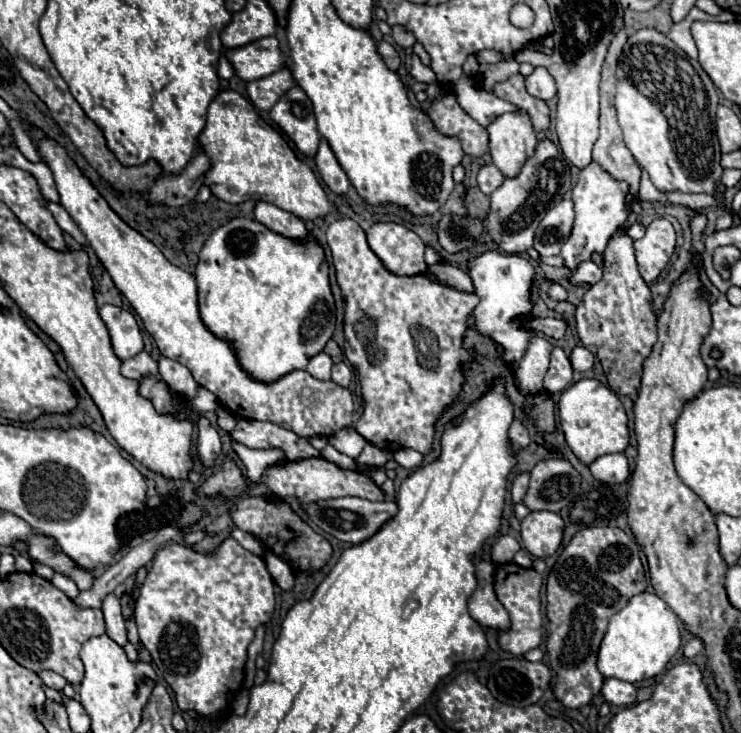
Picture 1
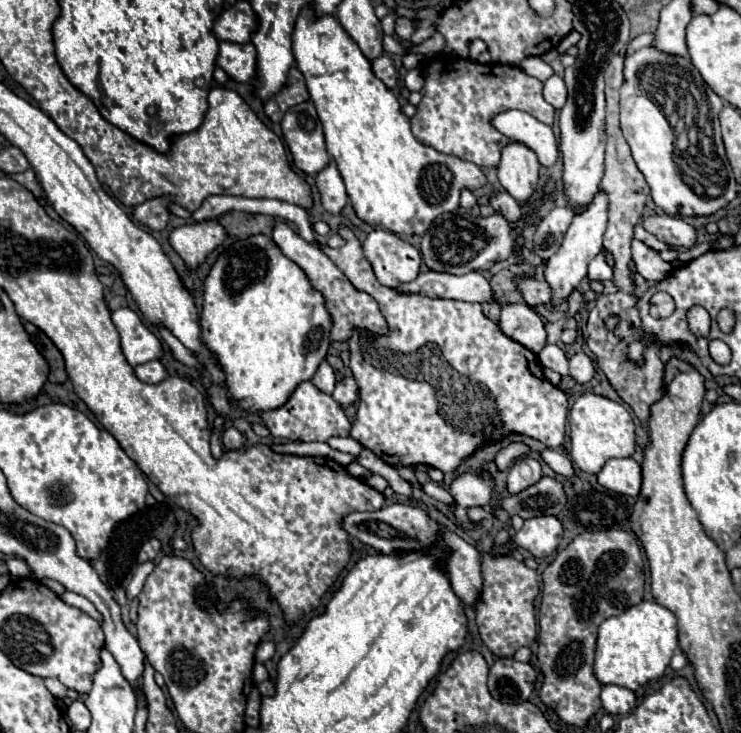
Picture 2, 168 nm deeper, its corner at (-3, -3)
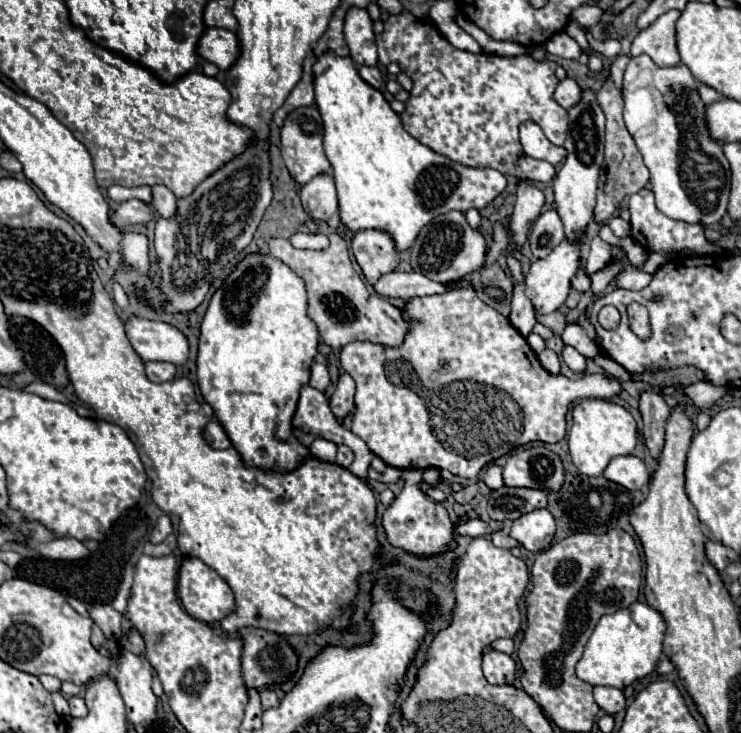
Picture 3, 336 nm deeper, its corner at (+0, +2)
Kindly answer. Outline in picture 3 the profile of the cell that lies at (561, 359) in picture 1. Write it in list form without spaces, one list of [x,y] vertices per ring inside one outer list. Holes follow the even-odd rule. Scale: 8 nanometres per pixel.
[[[543,350],[541,354],[539,354],[539,362],[541,362],[541,366],[547,370],[547,372],[551,372],[551,374],[557,374],[559,372],[559,358],[557,358],[557,354],[553,352],[553,350]]]

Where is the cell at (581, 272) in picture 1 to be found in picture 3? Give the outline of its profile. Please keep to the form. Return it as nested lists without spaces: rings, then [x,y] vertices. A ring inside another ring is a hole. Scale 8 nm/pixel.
[[[595,236],[589,242],[589,252],[585,258],[585,270],[587,274],[595,274],[597,270],[605,268],[611,262],[611,246],[607,242],[603,242],[599,236]]]

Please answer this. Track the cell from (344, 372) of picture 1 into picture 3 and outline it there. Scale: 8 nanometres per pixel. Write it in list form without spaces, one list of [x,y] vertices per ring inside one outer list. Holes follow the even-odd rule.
[[[343,372],[339,376],[339,382],[331,396],[331,410],[339,420],[343,420],[347,414],[353,412],[353,408],[355,408],[353,394],[355,394],[355,380],[347,372]]]

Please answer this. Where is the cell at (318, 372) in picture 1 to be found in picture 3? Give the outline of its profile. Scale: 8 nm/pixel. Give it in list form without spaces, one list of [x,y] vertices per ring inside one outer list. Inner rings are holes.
[[[315,362],[311,366],[311,382],[309,382],[309,386],[313,386],[315,390],[321,390],[321,392],[329,386],[329,372],[327,372],[325,364]]]

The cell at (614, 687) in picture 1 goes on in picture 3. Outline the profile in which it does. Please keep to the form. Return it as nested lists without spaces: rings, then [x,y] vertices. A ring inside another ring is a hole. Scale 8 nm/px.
[[[595,686],[595,688],[593,688],[593,698],[595,698],[597,706],[599,706],[605,714],[611,714],[611,716],[625,708],[625,696],[623,696],[623,692],[617,690],[617,688]]]

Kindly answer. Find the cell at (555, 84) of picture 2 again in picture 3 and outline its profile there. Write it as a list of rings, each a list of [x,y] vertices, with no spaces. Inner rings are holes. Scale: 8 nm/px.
[[[565,78],[565,80],[559,82],[559,86],[555,90],[555,100],[563,108],[569,110],[569,108],[573,108],[575,104],[581,102],[581,94],[583,94],[583,90],[579,88],[579,84],[575,80],[571,80],[571,78]]]

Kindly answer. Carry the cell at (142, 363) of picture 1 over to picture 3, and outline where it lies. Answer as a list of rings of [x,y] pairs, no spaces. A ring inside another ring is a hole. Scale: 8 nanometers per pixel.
[[[147,362],[145,370],[151,382],[167,382],[167,380],[173,380],[177,374],[177,368],[169,362]]]

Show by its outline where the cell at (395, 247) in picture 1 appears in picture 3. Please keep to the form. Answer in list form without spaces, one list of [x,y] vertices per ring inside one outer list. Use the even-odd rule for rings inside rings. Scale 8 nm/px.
[[[363,230],[353,236],[353,256],[363,270],[365,280],[373,286],[377,278],[393,272],[399,266],[399,254],[393,246],[393,238],[379,230]]]

